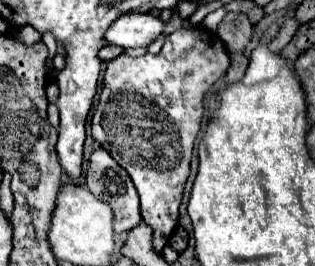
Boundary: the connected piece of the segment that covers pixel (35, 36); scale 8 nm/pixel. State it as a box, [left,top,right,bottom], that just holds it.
[16,26,40,44]

